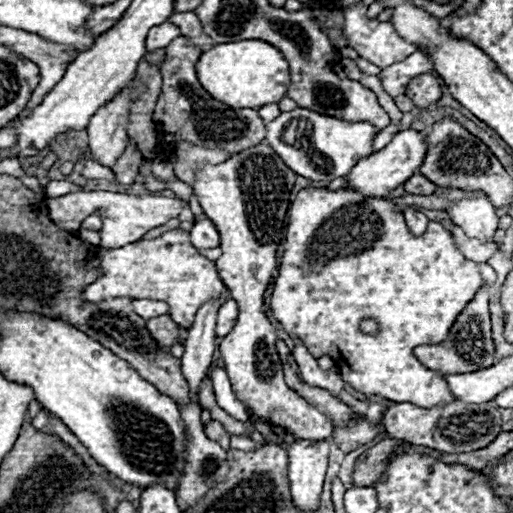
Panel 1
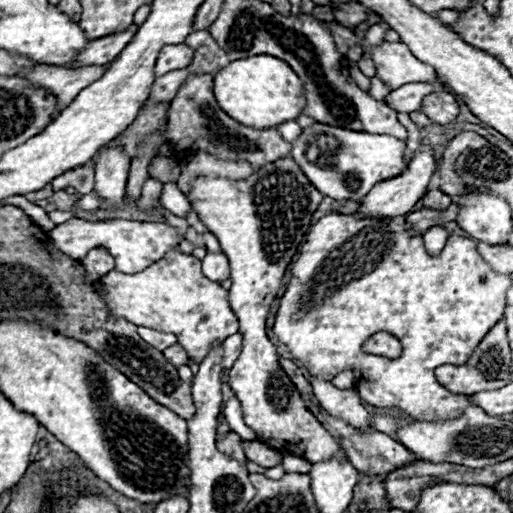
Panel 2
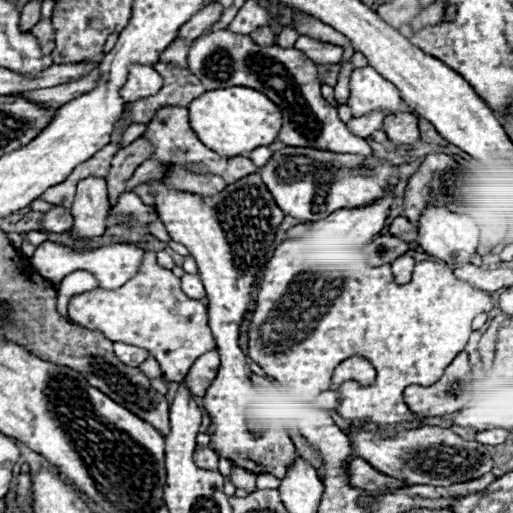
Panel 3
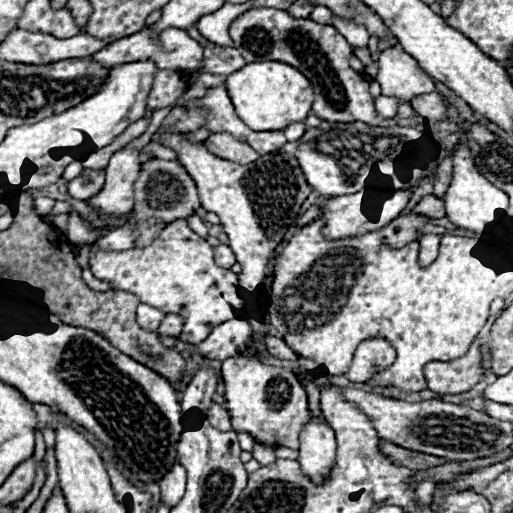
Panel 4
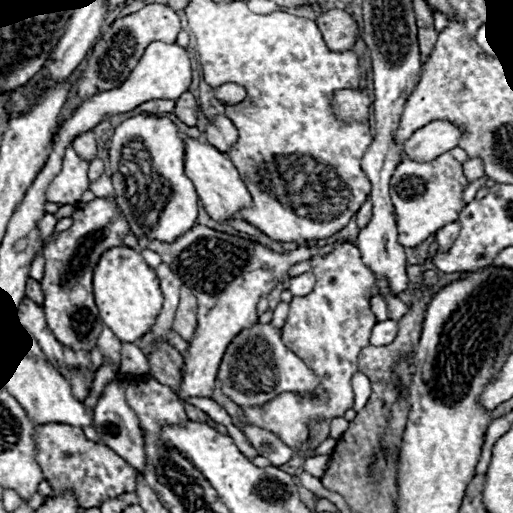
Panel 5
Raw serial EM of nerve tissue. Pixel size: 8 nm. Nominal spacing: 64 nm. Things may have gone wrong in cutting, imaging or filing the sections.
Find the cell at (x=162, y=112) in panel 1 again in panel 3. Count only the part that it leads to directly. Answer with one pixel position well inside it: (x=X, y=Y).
(x=174, y=143)

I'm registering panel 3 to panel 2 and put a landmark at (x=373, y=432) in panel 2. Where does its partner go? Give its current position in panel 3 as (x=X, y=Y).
(x=343, y=450)

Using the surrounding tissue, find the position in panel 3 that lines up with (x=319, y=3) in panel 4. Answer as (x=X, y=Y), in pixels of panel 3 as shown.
(x=285, y=29)

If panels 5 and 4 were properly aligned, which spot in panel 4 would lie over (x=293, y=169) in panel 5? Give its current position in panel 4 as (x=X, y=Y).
(x=335, y=293)

